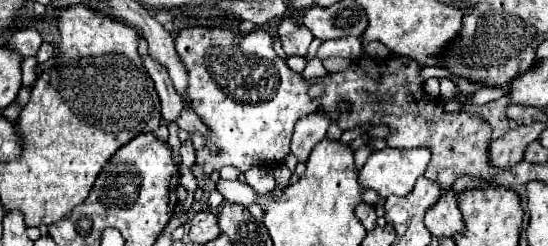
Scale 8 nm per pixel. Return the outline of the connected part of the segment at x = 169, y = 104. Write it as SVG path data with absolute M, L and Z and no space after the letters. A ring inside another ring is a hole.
M144 57L144 59L142 59L142 65L146 67L146 71L148 71L148 75L152 77L154 85L156 85L156 91L158 91L158 95L160 95L164 121L174 123L174 121L178 119L178 115L182 113L184 103L182 103L182 97L176 93L172 81L170 81L170 77L168 77L168 71L166 71L162 65L156 65L156 61L152 61L150 57Z

